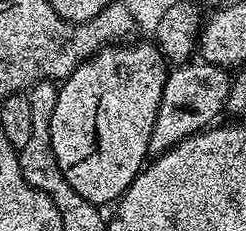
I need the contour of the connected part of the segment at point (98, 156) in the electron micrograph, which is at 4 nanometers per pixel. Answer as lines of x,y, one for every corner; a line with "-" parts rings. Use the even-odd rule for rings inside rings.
136,42
106,46
97,55
88,58
81,67
74,69
70,78
59,84
58,105
54,105
54,117
50,121
50,141
58,169
62,169
66,181
70,181
77,193
97,205
115,204
125,189
136,180
149,158
147,145
150,131
169,72
166,70
166,60
155,42

